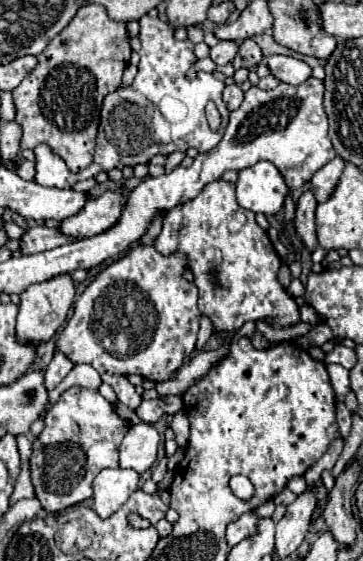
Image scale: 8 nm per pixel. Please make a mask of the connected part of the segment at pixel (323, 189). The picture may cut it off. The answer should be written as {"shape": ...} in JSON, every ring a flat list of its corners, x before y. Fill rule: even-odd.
{"shape":[[334,157,330,163,326,163,324,167,320,167,314,173,310,185,312,185,312,191,314,191,316,199,318,199,318,203,324,203,334,193,334,189,338,185,338,179,340,179,340,175,344,171,344,165,346,163,344,163,342,157]]}

